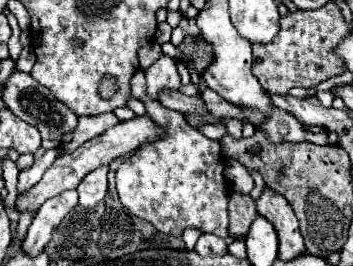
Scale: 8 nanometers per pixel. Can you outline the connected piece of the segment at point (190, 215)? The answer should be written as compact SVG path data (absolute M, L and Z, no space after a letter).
M142 69L134 73L130 81L131 93L144 101L146 113L158 126L164 129L165 136L152 145L140 145L132 157L124 159L122 165L116 171L116 189L122 205L132 213L138 215L146 221L150 221L158 231L168 233L168 235L182 235L186 227L198 227L204 233L214 233L218 237L228 235L228 189L226 189L226 179L224 179L224 161L220 153L220 143L214 139L204 137L196 127L188 125L181 113L165 108L158 101L152 101L146 97L146 79Z

